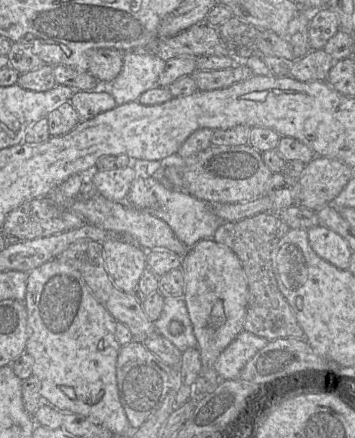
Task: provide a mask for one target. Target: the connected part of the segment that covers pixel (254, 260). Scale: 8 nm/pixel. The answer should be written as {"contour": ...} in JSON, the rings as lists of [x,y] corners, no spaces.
{"contour":[[[264,212],[238,222],[224,222],[213,236],[217,243],[226,245],[237,255],[246,275],[248,302],[243,330],[268,341],[278,338],[305,340],[304,331],[278,288],[271,261],[273,248],[289,230],[277,215]]]}

